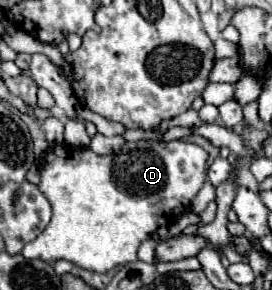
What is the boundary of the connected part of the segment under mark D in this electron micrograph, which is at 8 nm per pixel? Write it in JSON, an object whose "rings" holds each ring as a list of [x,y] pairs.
{"rings":[[[153,140],[127,142],[119,152],[109,156],[97,156],[89,148],[49,148],[41,160],[39,190],[51,202],[53,218],[43,234],[29,242],[21,254],[25,258],[39,258],[43,262],[69,260],[93,272],[107,272],[119,264],[135,262],[137,248],[145,238],[149,238],[159,226],[171,224],[181,214],[189,212],[193,196],[205,182],[205,160],[207,152],[203,148],[183,140],[171,140],[163,144]]]}

